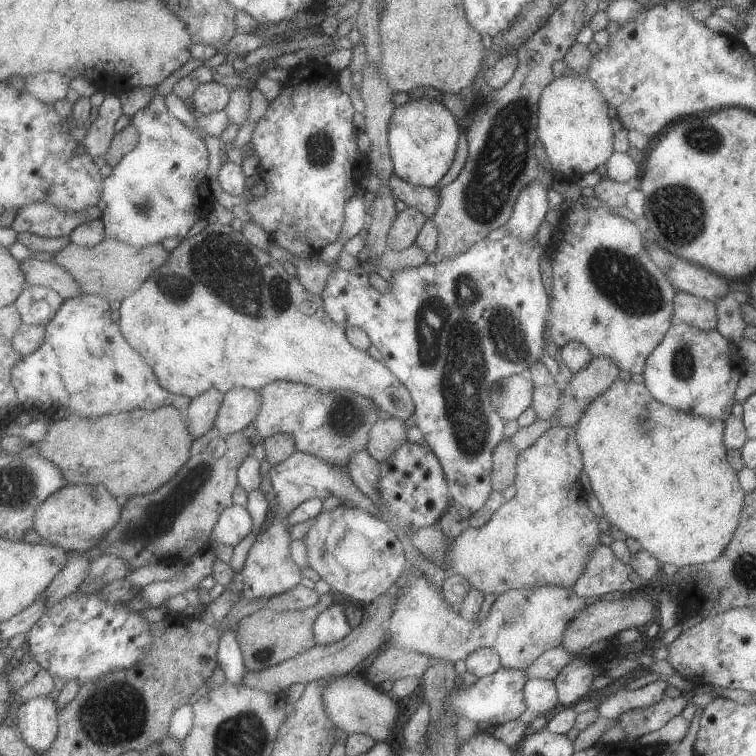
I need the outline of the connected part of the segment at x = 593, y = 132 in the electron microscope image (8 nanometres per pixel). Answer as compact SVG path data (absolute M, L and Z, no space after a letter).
M586 74L563 76L544 88L539 101L537 134L556 179L578 182L585 174L608 163L615 152L615 132L608 107L600 88Z

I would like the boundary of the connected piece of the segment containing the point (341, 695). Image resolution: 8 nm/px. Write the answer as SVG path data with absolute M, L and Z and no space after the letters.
M355 672L344 675L328 684L324 694L326 710L334 724L338 726L343 735L354 735L363 733L372 736L377 742L390 740L392 729L396 727L396 720L400 717L401 702L394 702L391 693L381 691L376 684L373 684L363 672Z

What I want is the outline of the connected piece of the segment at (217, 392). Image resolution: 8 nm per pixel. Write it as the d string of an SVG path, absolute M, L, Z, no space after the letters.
M210 388L208 392L193 400L186 416L190 431L194 436L202 437L214 429L216 418L226 399L227 394L220 388Z

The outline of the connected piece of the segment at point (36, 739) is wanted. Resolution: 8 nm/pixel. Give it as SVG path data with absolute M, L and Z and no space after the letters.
M50 697L25 700L19 708L18 726L26 742L38 753L52 750L61 733L59 703Z

